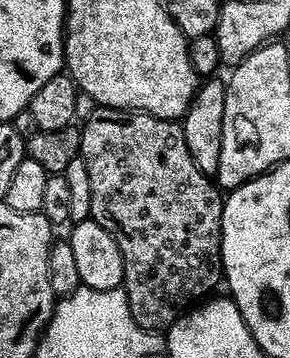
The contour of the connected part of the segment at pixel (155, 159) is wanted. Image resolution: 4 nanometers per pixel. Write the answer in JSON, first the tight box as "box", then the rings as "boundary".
{"box":[80,108,225,332],"boundary":[[[97,108],[94,109],[94,114],[90,116],[86,122],[83,122],[81,126],[81,153],[80,158],[87,164],[87,176],[91,180],[91,208],[89,209],[89,218],[92,221],[98,222],[103,228],[107,228],[107,232],[111,232],[111,236],[115,240],[115,244],[119,244],[119,252],[123,256],[123,276],[125,277],[123,283],[123,289],[127,296],[127,304],[131,308],[131,316],[135,320],[135,324],[139,324],[139,328],[144,330],[151,330],[154,332],[165,332],[168,331],[169,327],[172,326],[174,320],[181,317],[186,310],[190,309],[194,304],[200,303],[206,296],[212,295],[213,290],[217,285],[222,285],[223,282],[223,271],[221,268],[221,217],[223,216],[223,208],[225,207],[223,201],[223,194],[220,189],[215,185],[214,179],[199,169],[195,164],[195,160],[191,160],[191,152],[187,152],[187,140],[185,139],[185,131],[182,123],[177,120],[170,120],[167,118],[156,118],[150,114],[142,114],[136,110],[111,110],[108,108]]]}

